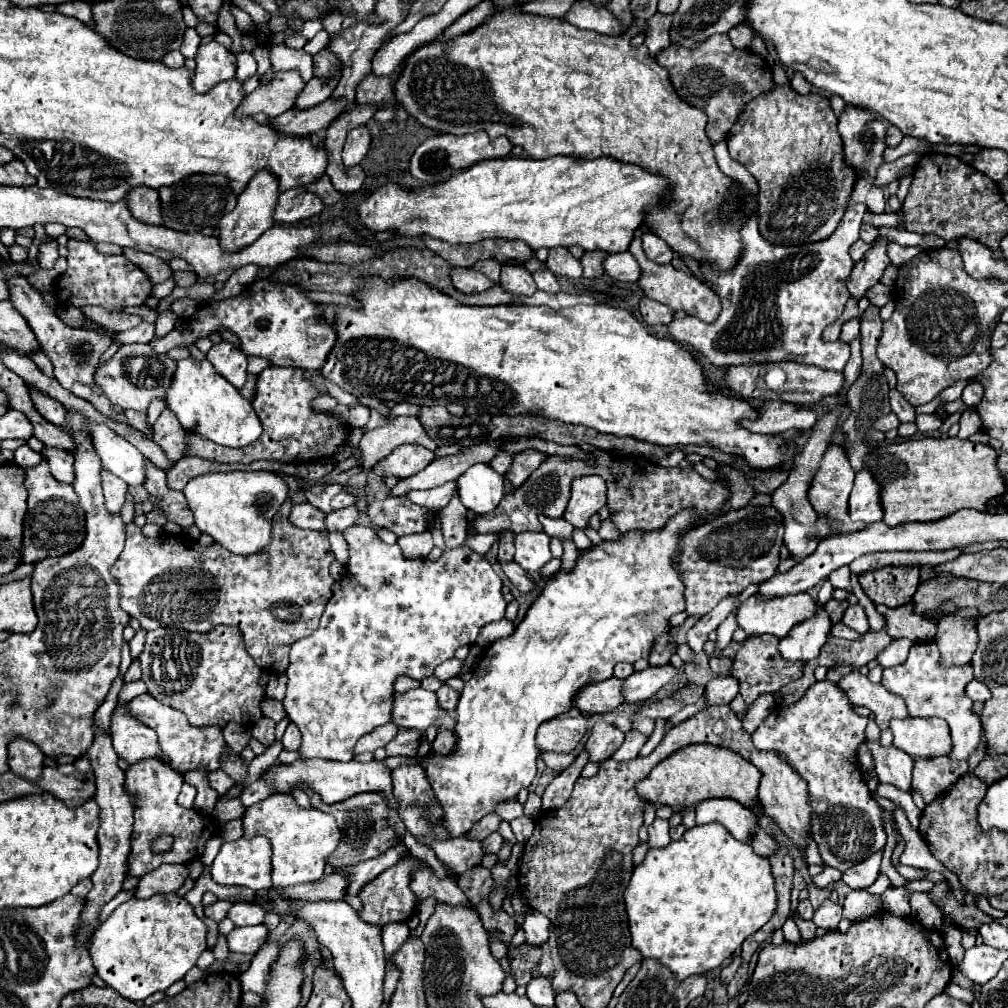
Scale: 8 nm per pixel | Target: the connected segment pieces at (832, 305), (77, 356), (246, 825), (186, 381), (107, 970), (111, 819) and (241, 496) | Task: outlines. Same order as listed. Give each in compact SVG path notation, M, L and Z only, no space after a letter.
M863 206L849 208L831 238L803 246L769 244L757 230L757 216L745 214L739 224L743 250L737 262L727 270L707 260L699 262L701 278L715 286L721 298L721 314L711 324L695 316L673 320L669 324L671 338L691 346L715 366L757 366L795 360L841 372L849 360L849 346L841 340L825 342L821 332L843 314L849 298L847 282L853 270L849 248L859 240L865 210Z
M13 276L11 278L11 298L9 298L15 308L19 310L19 314L27 320L29 328L35 332L35 338L39 342L39 346L43 348L43 352L51 358L53 366L55 366L55 378L57 382L67 388L69 392L73 392L75 396L91 402L95 406L95 410L99 410L103 416L107 416L113 422L121 422L127 424L127 418L119 412L115 412L111 400L107 400L107 396L103 396L103 392L99 392L99 386L93 380L95 368L99 366L101 354L109 348L111 338L97 334L97 332L89 332L89 330L81 330L81 328L71 328L67 326L55 312L55 308L51 308L43 296L31 288L27 284L27 280L23 276Z
M271 794L269 798L249 806L243 814L243 830L245 836L265 836L273 846L273 890L281 892L289 886L317 882L323 876L327 856L335 852L341 842L339 828L333 816L321 810L303 810L295 804L293 796Z
M193 356L177 362L171 386L167 390L167 408L175 412L181 426L203 434L203 438L213 440L221 446L243 448L255 442L261 434L261 422L239 390L229 384L219 372L215 372L209 360L197 360Z
M155 894L151 898L135 898L117 906L111 916L101 924L101 928L91 938L89 954L97 976L101 976L107 986L115 988L127 1000L145 1000L153 992L167 990L173 982L181 980L197 962L197 958L207 950L207 926L193 912L193 906L177 894Z
M93 722L93 732L95 732L95 738L87 750L87 758L91 760L91 766L97 778L95 800L101 808L101 828L97 834L97 842L99 842L101 854L99 854L99 868L91 876L93 890L87 894L87 908L83 912L83 922L87 924L87 928L97 924L99 908L105 904L105 900L111 900L121 890L123 880L127 878L127 860L131 854L131 828L133 828L133 812L135 812L135 804L133 804L135 798L131 798L131 792L127 792L125 788L125 772L117 766L119 756L113 750L111 736L97 722Z
M209 472L191 478L183 494L193 510L195 526L201 532L209 534L233 554L251 556L271 544L271 520L287 500L287 484L273 472Z

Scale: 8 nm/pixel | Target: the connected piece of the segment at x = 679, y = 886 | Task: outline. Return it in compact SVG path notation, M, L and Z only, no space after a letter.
M709 824L709 826L689 828L683 834L681 840L671 842L665 848L651 848L647 852L645 860L639 866L633 868L631 880L629 880L623 896L625 896L625 910L627 910L627 918L629 918L629 932L631 932L631 944L633 944L633 948L637 948L643 954L643 958L657 958L657 960L661 960L661 964L667 966L675 974L677 980L685 980L687 976L693 976L693 974L705 974L705 972L721 966L743 944L743 940L747 936L755 934L771 918L771 914L775 910L775 904L777 904L769 860L763 858L763 856L757 856L751 846L735 840L721 824Z

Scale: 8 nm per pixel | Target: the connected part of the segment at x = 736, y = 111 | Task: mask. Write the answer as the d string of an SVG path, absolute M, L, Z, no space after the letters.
M727 34L709 36L695 50L669 46L657 56L657 62L669 72L677 96L709 116L707 136L713 144L727 140L729 130L733 128L751 98L767 94L775 86L771 66L753 52L733 48Z

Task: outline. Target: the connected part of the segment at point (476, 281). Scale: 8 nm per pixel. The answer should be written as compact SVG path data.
M451 268L451 280L459 292L483 292L493 286L487 276L473 268Z

